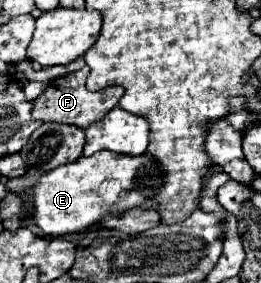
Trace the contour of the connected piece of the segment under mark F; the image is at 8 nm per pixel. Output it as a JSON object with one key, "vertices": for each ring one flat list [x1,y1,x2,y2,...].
{"vertices":[[88,67,50,81,48,89,36,99,36,105,32,109,32,117,36,121,68,123,68,125,76,125,82,129,86,129,90,123,98,121,100,117,104,117,110,109,114,109,118,105,120,97,124,95,124,89,122,87,108,87,104,91,94,93,94,91,86,89,86,77,88,77]]}

